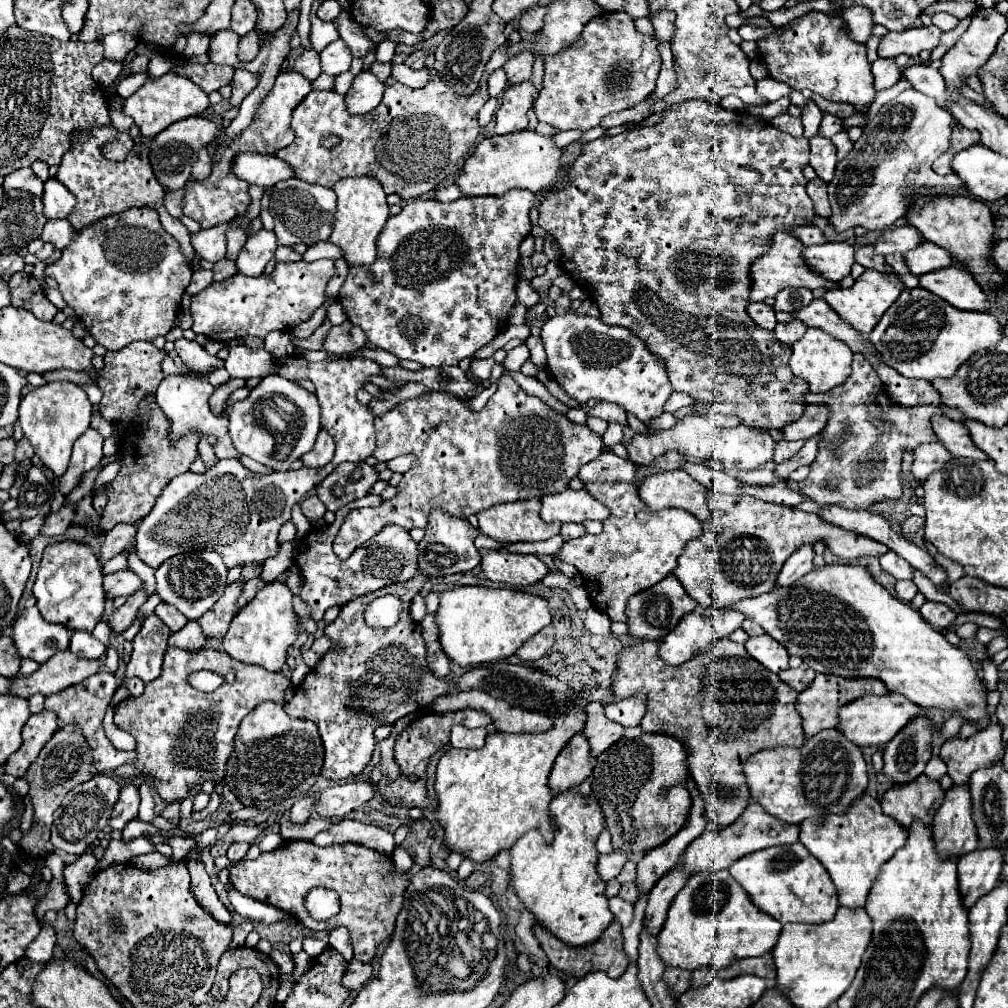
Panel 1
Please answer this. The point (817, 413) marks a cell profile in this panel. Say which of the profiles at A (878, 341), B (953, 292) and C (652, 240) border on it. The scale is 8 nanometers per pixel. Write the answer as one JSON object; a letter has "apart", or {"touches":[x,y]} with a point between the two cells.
{"A":"apart","B":"apart","C":{"touches":[796,419]}}

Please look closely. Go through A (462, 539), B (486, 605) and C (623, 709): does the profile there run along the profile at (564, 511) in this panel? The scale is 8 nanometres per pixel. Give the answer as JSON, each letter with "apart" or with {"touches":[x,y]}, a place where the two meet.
{"A":"apart","B":"apart","C":"apart"}

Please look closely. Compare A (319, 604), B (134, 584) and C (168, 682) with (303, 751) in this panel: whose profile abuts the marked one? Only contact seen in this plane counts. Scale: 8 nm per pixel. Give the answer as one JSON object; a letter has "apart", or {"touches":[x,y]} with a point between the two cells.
{"A":"apart","B":"apart","C":{"touches":[237,730]}}

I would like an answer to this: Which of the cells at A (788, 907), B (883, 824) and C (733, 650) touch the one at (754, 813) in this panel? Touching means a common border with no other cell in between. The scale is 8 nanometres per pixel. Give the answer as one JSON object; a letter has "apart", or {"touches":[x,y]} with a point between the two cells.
{"A":{"touches":[761,850]},"B":{"touches":[799,832]},"C":{"touches":[735,820]}}

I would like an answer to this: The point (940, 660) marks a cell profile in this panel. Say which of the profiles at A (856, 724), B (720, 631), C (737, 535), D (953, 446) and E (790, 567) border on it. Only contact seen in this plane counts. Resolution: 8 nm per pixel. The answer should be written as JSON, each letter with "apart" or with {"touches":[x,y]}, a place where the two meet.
{"A":{"touches":[909,699]},"B":{"touches":[737,611]},"C":{"touches":[749,597]},"D":"apart","E":{"touches":[796,581]}}

